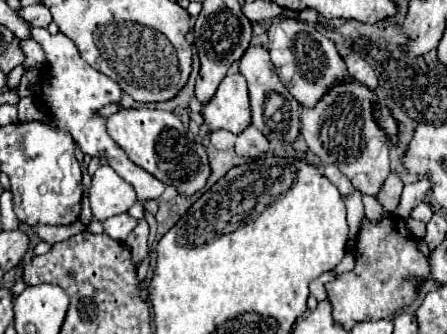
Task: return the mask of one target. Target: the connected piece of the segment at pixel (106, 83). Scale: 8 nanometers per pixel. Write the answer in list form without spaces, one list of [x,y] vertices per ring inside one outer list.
[[[34,26],[30,28],[30,32],[32,32],[32,38],[44,48],[48,58],[48,72],[42,76],[40,86],[36,88],[36,96],[38,100],[42,98],[44,108],[52,112],[52,116],[56,118],[56,124],[72,134],[74,142],[84,154],[108,158],[108,164],[118,172],[118,176],[124,178],[136,190],[138,200],[158,200],[160,194],[166,190],[166,184],[154,178],[152,174],[148,174],[146,170],[142,170],[140,166],[136,166],[126,156],[126,152],[108,136],[106,124],[104,124],[106,120],[100,116],[94,116],[98,108],[120,100],[122,96],[120,86],[108,76],[104,76],[102,72],[98,72],[96,68],[92,68],[88,62],[84,62],[76,44],[62,32],[52,36],[46,28],[34,28]]]

